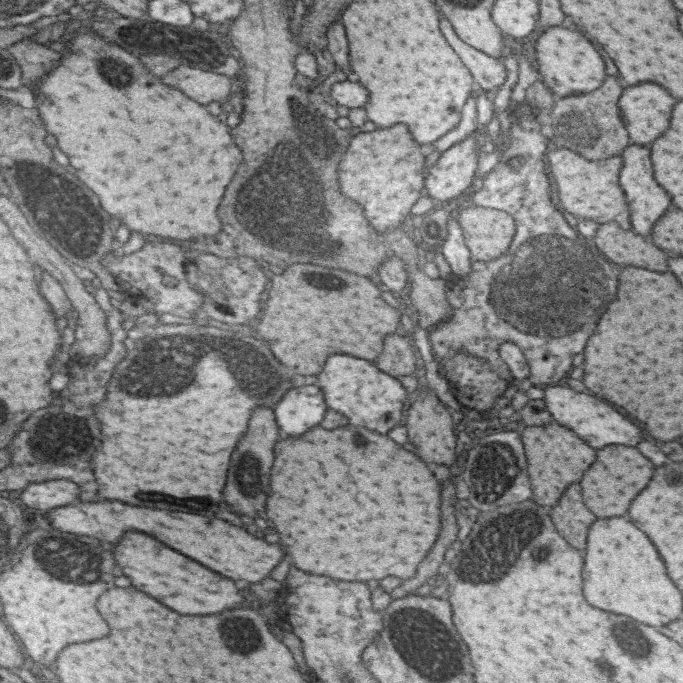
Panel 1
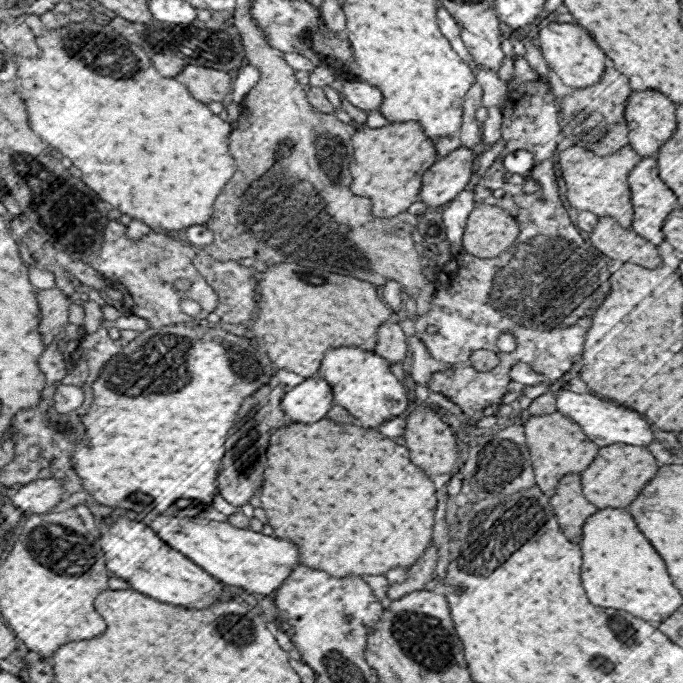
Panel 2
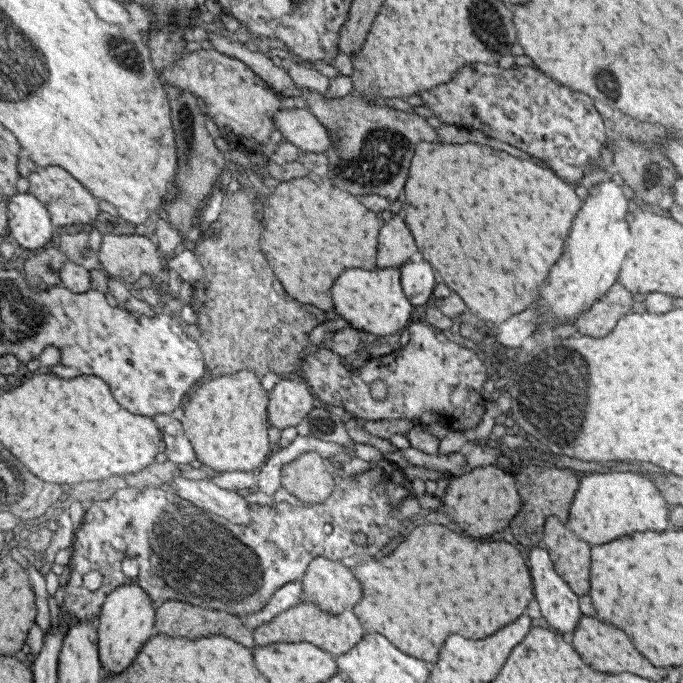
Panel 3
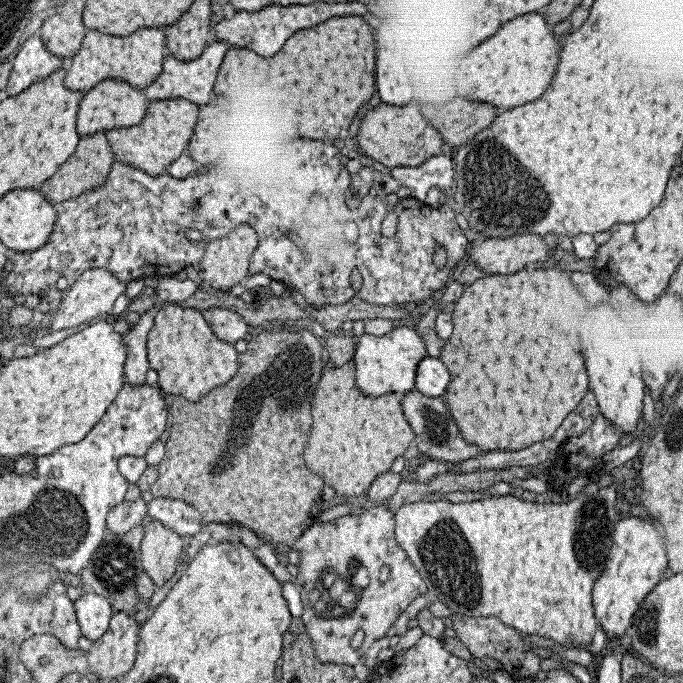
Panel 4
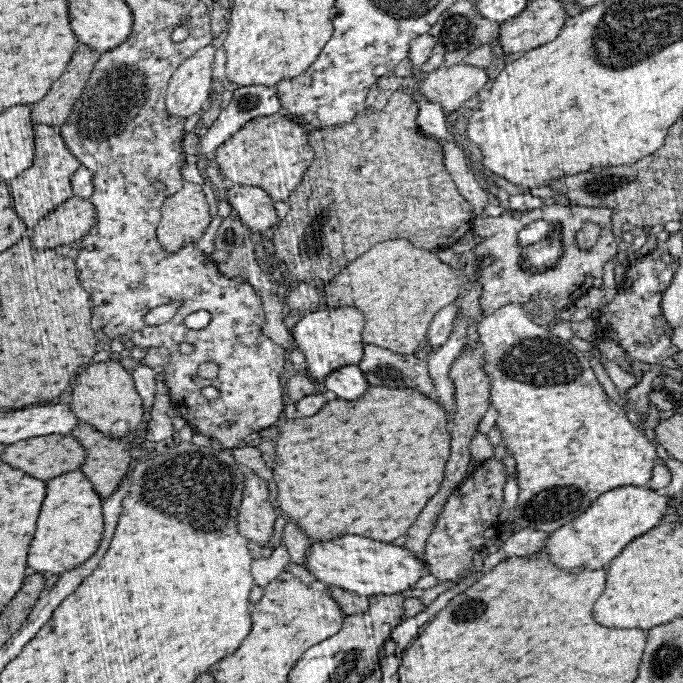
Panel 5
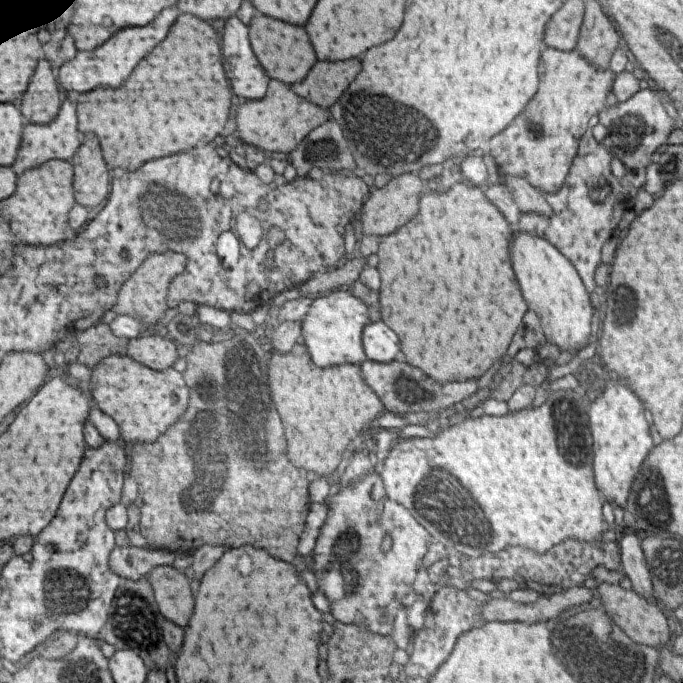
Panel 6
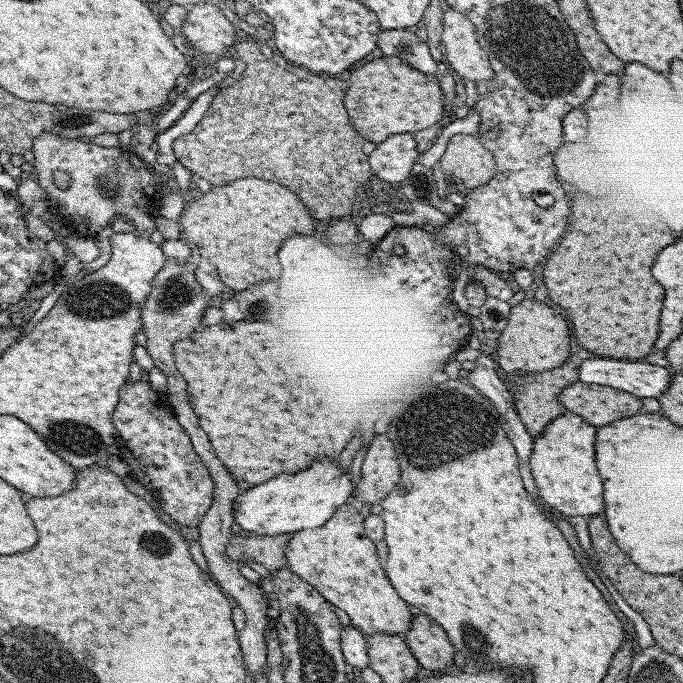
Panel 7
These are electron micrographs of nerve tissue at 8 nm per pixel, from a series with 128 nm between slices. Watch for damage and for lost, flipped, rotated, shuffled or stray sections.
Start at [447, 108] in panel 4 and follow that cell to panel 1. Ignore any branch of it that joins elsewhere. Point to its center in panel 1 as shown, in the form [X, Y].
[571, 520]

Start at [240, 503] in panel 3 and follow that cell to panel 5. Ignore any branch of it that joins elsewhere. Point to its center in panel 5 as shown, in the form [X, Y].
[188, 92]

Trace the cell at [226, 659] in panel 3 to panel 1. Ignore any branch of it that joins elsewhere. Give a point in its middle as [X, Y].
[627, 9]

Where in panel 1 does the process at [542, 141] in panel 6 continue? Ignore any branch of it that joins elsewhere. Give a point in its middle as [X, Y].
[419, 659]

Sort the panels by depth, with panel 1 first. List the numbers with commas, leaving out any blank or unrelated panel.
1, 2, 6, 4, 5, 7, 3

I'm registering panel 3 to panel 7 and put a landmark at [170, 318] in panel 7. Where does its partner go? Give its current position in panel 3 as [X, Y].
[396, 150]

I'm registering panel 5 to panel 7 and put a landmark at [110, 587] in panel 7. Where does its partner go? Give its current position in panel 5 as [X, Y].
[524, 650]

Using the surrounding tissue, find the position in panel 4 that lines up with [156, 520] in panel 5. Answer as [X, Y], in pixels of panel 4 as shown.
[514, 154]

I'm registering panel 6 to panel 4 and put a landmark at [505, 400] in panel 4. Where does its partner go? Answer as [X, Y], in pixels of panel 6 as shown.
[450, 337]

